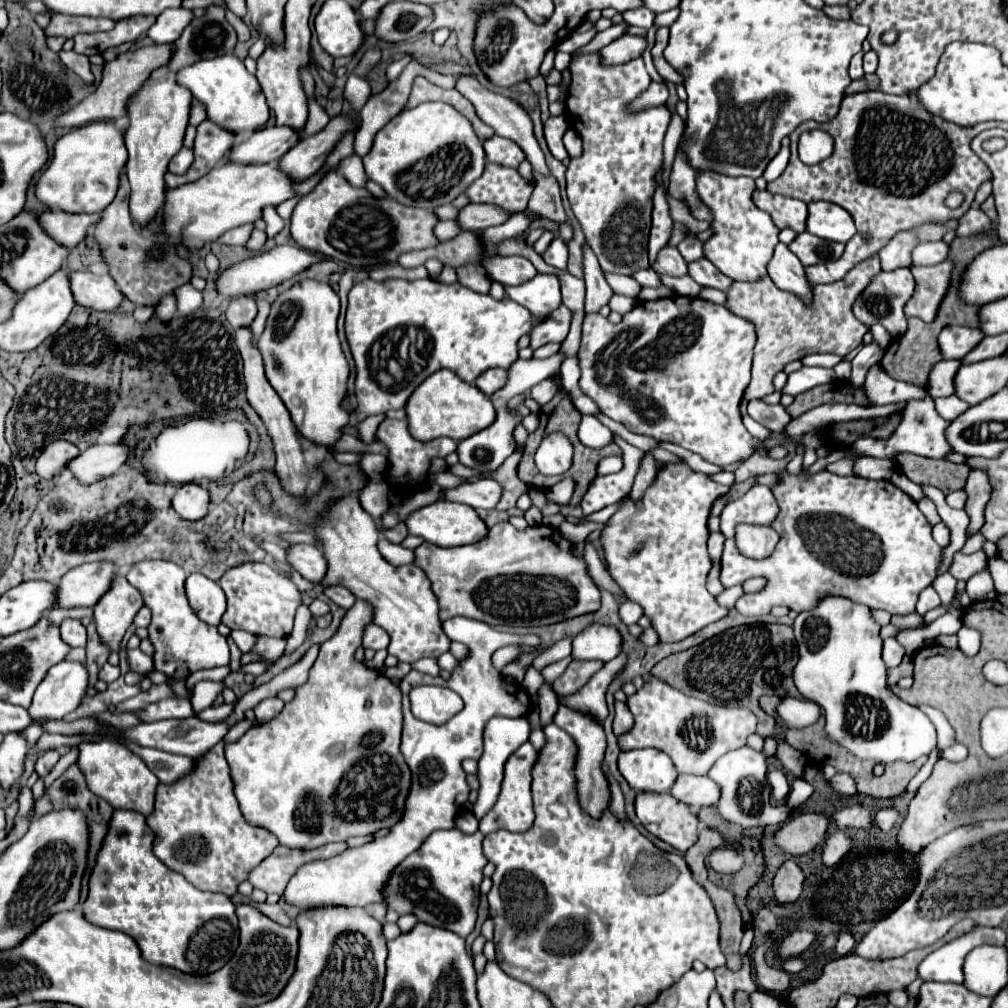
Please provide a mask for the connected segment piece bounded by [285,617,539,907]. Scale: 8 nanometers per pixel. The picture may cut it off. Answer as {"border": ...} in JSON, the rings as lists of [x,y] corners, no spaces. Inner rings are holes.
{"border":[[[453,617],[443,621],[443,631],[451,641],[465,643],[469,647],[469,657],[459,663],[459,669],[451,675],[449,681],[443,681],[441,677],[429,677],[419,671],[409,671],[399,685],[403,693],[403,717],[405,717],[401,753],[411,769],[411,791],[407,795],[403,817],[381,839],[373,839],[371,843],[365,843],[357,849],[347,849],[331,859],[311,861],[301,866],[285,889],[285,899],[295,903],[297,907],[323,907],[323,905],[365,907],[367,903],[383,903],[379,889],[387,881],[395,865],[399,865],[401,859],[407,857],[409,853],[417,851],[433,831],[453,827],[455,815],[463,809],[469,797],[469,787],[465,781],[461,761],[481,757],[483,727],[487,725],[487,721],[502,715],[518,718],[531,709],[527,691],[519,685],[503,683],[499,671],[493,669],[491,665],[491,655],[503,645],[537,647],[539,645],[537,635],[501,633],[489,627],[487,623],[471,621],[467,617]],[[417,685],[441,685],[453,689],[465,703],[463,711],[459,711],[443,725],[431,725],[413,717],[409,709],[409,691]],[[327,895],[337,895],[337,899]]]}

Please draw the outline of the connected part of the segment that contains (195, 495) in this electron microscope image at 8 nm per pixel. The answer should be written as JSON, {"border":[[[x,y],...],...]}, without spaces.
{"border":[[[195,483],[181,485],[171,499],[171,507],[187,521],[201,519],[207,513],[207,505],[209,505],[207,489]]]}

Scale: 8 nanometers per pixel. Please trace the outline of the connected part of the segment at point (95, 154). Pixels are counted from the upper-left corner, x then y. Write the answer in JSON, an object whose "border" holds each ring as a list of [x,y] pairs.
{"border":[[[97,121],[71,129],[57,139],[51,161],[39,173],[35,197],[49,209],[67,213],[101,213],[117,193],[119,173],[127,163],[127,149],[121,131],[113,121]]]}

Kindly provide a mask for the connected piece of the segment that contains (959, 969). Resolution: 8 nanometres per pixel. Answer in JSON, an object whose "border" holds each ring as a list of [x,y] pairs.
{"border":[[[973,927],[971,933],[961,935],[927,955],[919,965],[919,977],[923,977],[923,981],[963,983],[963,959],[973,947],[983,943],[1005,945],[1005,931],[1001,927]]]}

